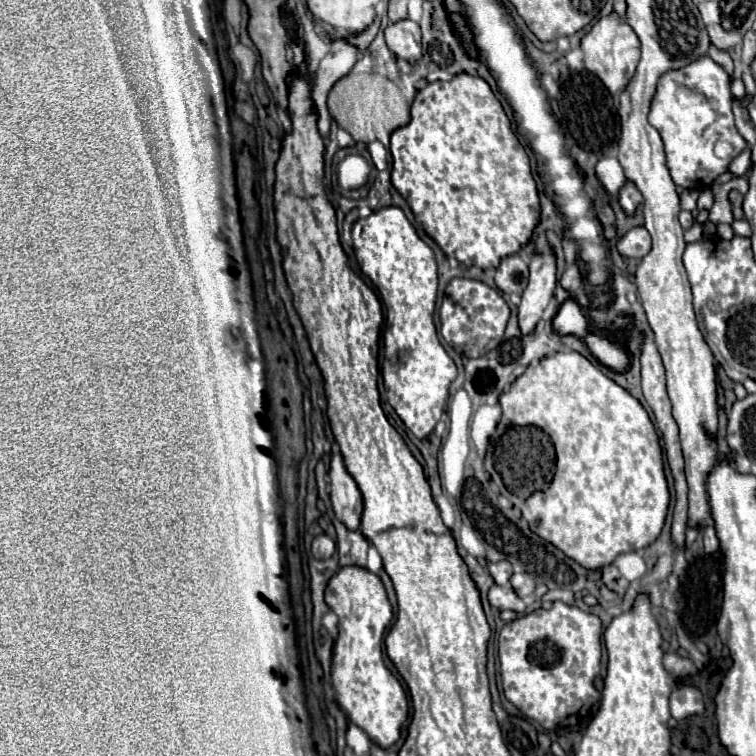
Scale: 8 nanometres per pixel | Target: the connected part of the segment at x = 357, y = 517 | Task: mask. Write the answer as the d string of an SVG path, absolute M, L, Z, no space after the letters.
M333 452L331 454L331 466L329 466L329 476L331 476L331 504L337 514L337 518L349 528L357 530L361 524L361 512L363 512L363 500L361 500L361 490L357 488L357 482L353 476L347 472L345 462L341 454Z

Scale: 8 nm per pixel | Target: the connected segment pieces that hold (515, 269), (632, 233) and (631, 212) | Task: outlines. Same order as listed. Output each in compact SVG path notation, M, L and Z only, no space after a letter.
M511 254L505 256L497 268L495 274L495 284L499 290L507 292L507 294L521 294L525 290L529 278L529 270L527 270L527 262L523 260L521 254Z
M643 226L629 230L625 236L617 240L617 250L623 258L637 258L641 260L651 248L651 236Z
M627 182L627 184L621 188L619 204L621 204L621 208L625 210L627 216L635 216L635 210L637 210L637 206L641 204L641 200L643 200L641 192L639 192L631 182Z

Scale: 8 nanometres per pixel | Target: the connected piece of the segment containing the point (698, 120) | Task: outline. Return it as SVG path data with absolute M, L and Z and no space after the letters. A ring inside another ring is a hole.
M703 56L681 70L671 70L661 76L651 104L649 124L657 128L665 142L667 166L677 186L695 190L709 188L717 176L727 172L731 160L747 148L747 142L737 132L733 122L729 88L729 76L709 56ZM717 140L727 140L733 146L735 152L731 158L721 160L713 154L713 144Z

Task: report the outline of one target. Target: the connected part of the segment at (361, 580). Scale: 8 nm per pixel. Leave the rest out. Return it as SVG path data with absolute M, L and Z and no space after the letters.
M343 566L337 570L337 574L329 580L325 590L325 602L327 606L339 616L339 638L333 648L333 666L331 666L331 682L337 690L337 704L339 708L355 722L361 730L367 732L373 744L381 748L389 748L393 742L401 736L401 726L407 720L407 698L397 678L387 670L383 662L383 636L385 630L393 618L391 604L387 600L383 582L377 574L369 572L361 566Z

